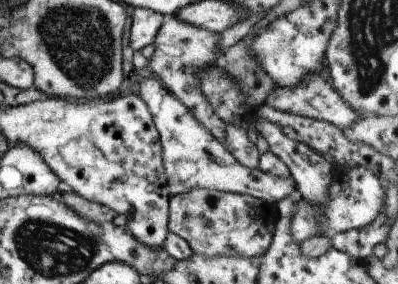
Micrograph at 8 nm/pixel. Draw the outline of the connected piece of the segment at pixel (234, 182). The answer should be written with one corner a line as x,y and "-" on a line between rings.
146,78
139,84
139,98
147,105
147,110
160,136
162,165
170,198
191,189
215,189
226,193
249,195
266,204
277,206
283,203
284,196
294,192
294,181
291,178
279,179
261,170
239,164
168,89
161,88
151,78

